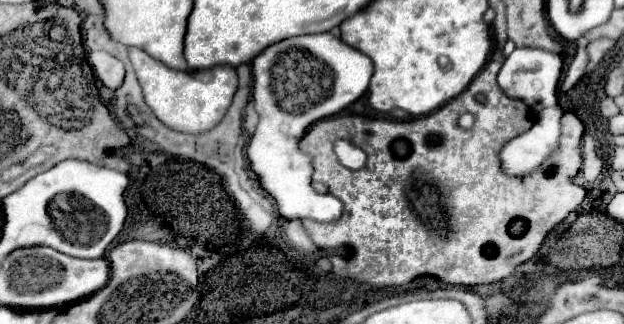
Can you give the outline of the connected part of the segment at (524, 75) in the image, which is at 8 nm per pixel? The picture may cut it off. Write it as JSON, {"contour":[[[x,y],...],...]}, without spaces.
{"contour":[[[521,47],[515,49],[501,67],[497,75],[497,83],[503,89],[503,93],[511,99],[523,99],[529,107],[541,105],[541,107],[553,107],[557,105],[557,83],[563,69],[563,57],[559,53],[551,53],[545,49],[531,49]]]}

